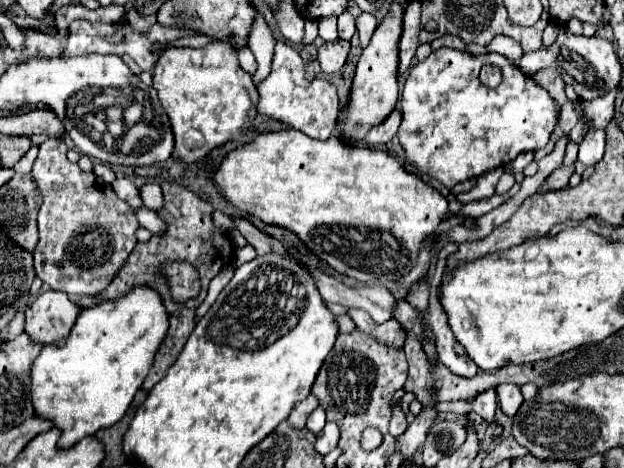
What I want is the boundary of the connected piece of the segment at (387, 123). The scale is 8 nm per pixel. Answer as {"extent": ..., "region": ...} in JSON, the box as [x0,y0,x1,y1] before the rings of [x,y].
{"extent":[364,110,400,148],"region":[[[394,110],[382,124],[378,124],[378,126],[374,126],[368,134],[366,134],[366,138],[364,138],[364,144],[368,146],[368,148],[374,148],[376,144],[388,144],[394,136],[396,136],[396,132],[398,132],[398,126],[400,126],[400,112],[398,110]]]}

